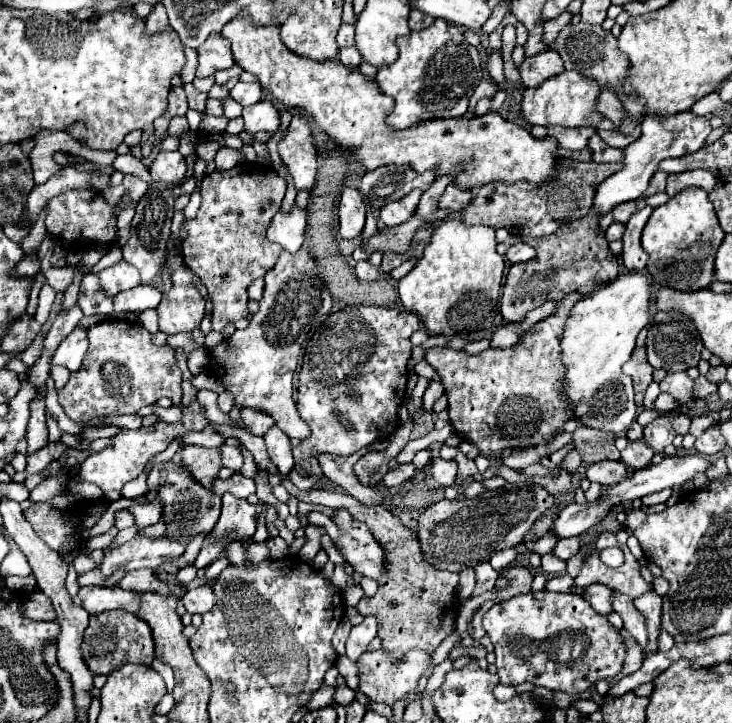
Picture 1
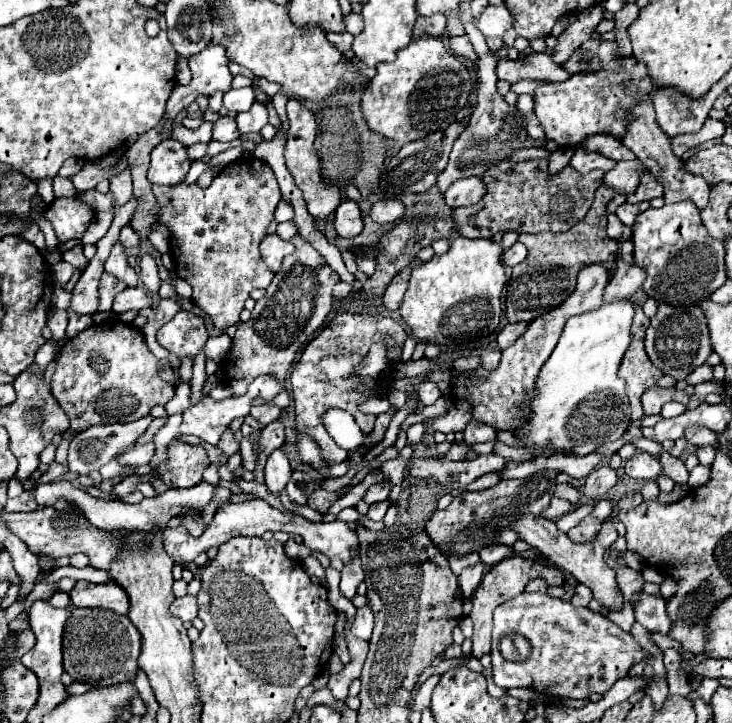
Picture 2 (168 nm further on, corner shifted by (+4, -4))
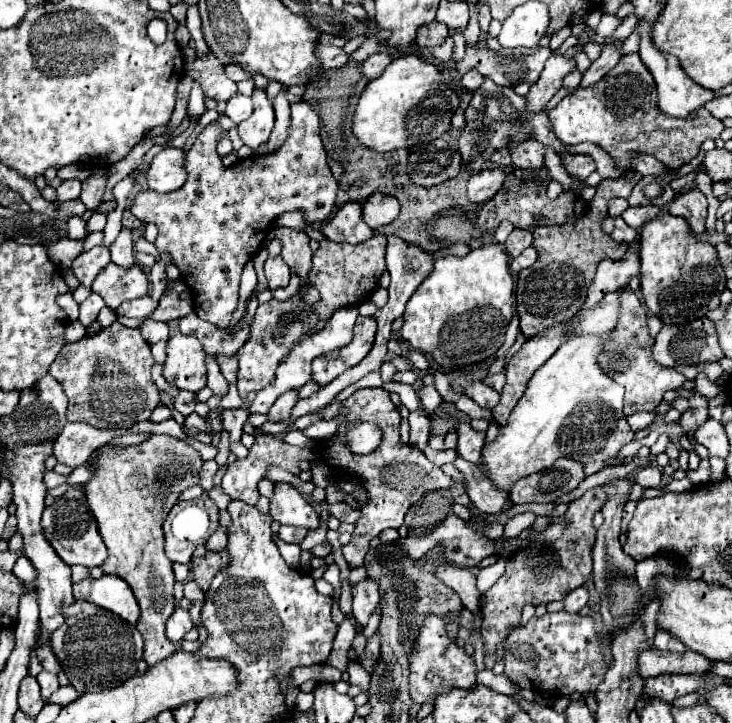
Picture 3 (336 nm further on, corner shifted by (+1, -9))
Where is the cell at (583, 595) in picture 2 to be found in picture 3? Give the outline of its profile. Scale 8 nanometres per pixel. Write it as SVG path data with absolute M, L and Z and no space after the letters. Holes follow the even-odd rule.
M576 588L576 590L572 590L568 596L566 596L566 600L564 600L564 610L566 612L580 612L586 604L588 604L588 590L586 588Z

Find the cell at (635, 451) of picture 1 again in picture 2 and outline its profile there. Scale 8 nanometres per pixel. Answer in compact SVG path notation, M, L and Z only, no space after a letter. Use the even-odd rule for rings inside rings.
M635 453L625 463L625 473L639 481L651 481L651 479L657 479L657 475L661 473L661 465L659 465L659 459L649 453Z

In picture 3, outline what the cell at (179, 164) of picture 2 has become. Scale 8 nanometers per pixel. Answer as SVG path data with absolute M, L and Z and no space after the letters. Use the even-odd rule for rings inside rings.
M172 146L158 152L146 172L148 186L156 192L174 192L184 186L186 178L186 154Z

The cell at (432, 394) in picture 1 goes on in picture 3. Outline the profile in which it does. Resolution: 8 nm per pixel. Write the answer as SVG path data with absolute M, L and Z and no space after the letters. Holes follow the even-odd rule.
M420 386L420 388L418 388L418 398L420 398L422 410L426 410L428 416L434 416L436 410L440 408L440 404L442 404L442 398L440 398L440 394L436 392L436 388Z

